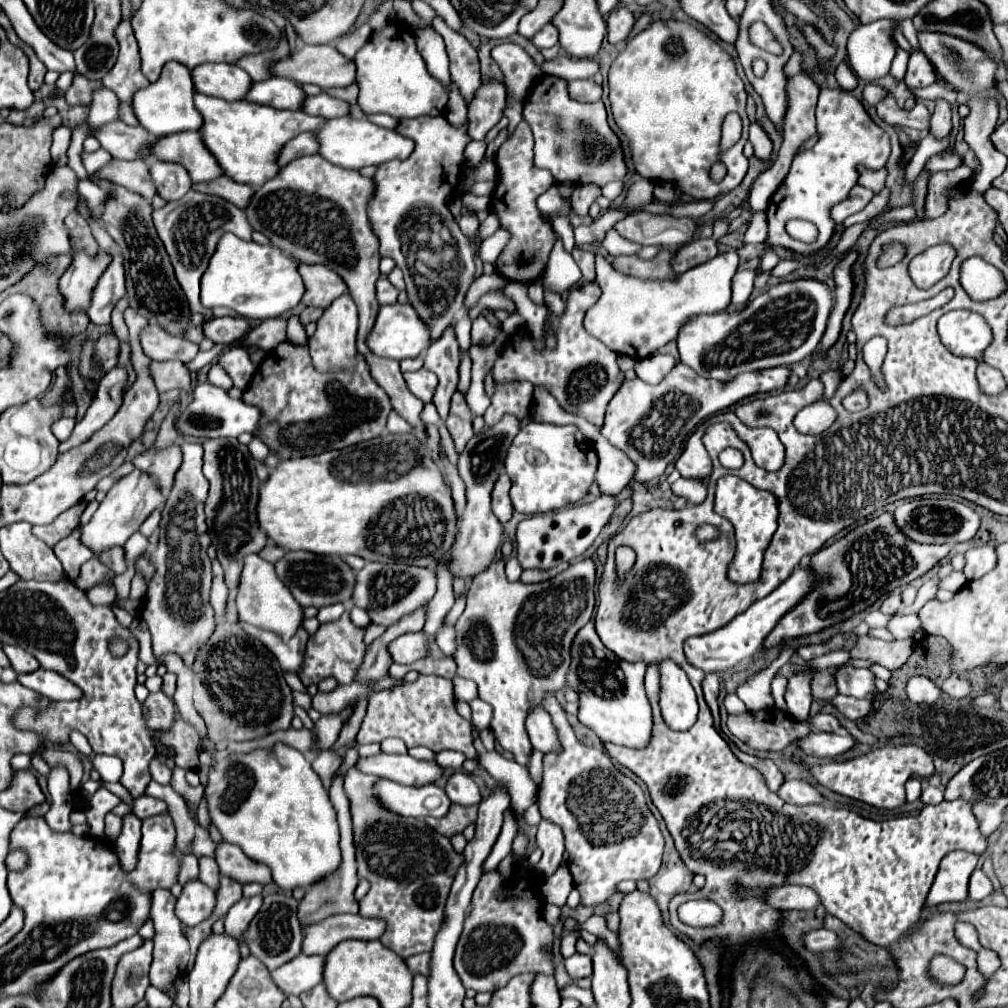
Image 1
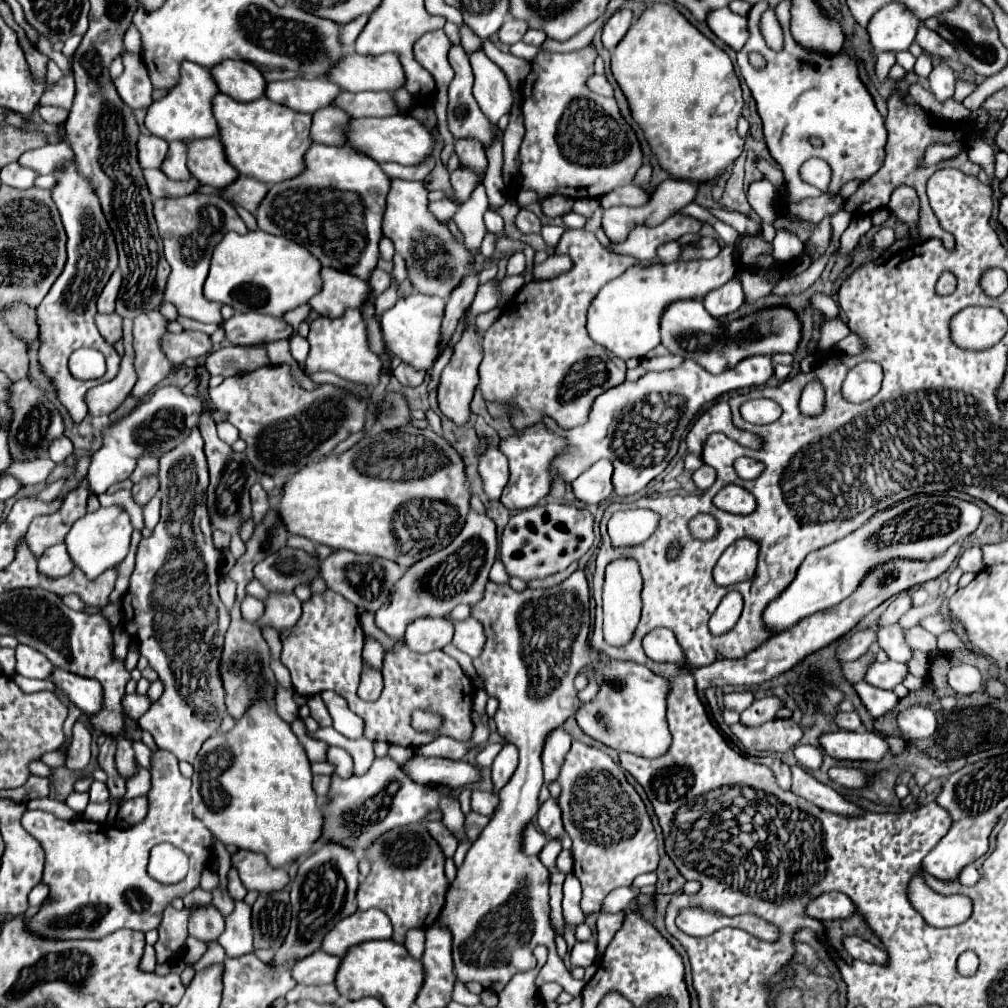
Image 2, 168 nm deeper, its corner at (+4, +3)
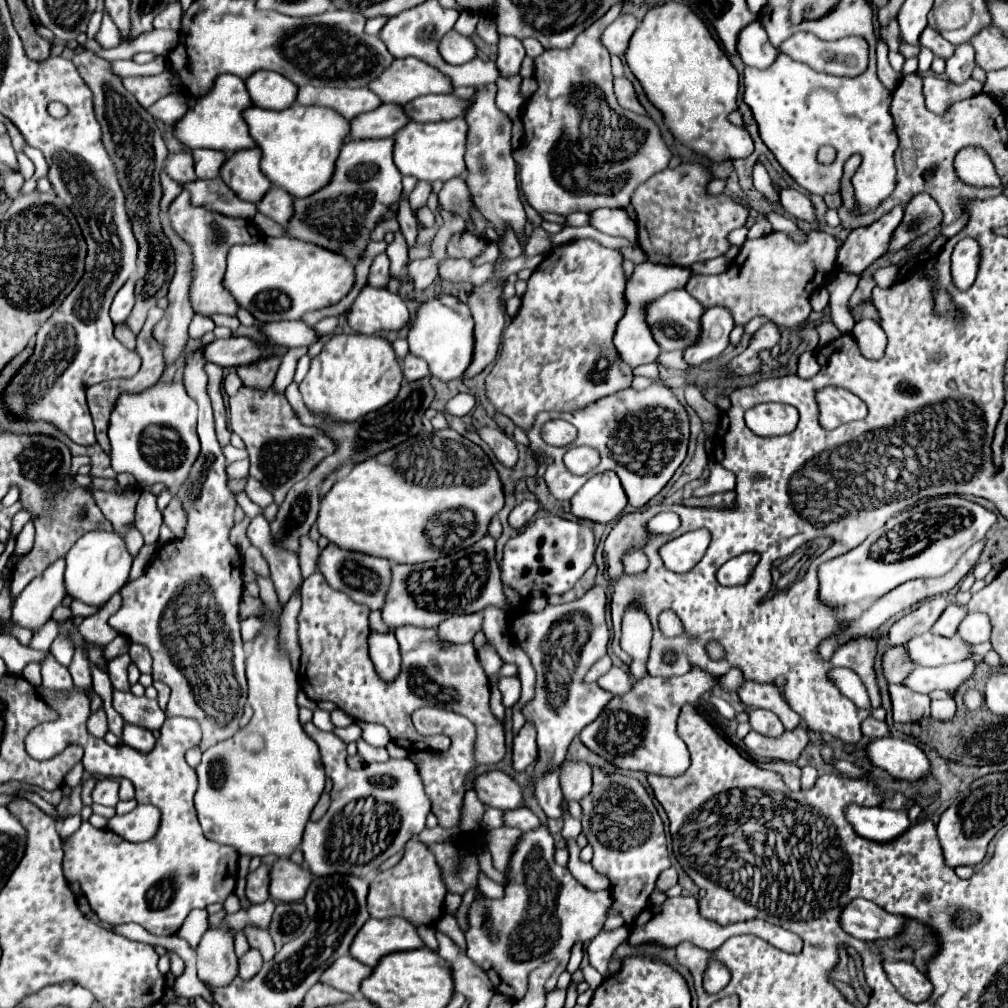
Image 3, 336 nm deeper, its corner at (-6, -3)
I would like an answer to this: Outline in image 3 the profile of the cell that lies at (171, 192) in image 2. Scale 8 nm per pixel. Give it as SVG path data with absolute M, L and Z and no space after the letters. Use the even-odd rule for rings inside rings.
M220 178L194 180L182 184L182 188L190 194L192 206L204 206L224 216L244 218L244 220L252 220L256 214L256 206L252 202L240 200Z

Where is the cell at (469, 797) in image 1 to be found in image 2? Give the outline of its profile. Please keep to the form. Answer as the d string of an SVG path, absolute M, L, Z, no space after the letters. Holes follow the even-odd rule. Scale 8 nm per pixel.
M474 790L474 794L472 794L472 810L478 814L484 814L484 816L494 814L494 810L498 808L498 802L500 802L498 794L492 794L492 792Z

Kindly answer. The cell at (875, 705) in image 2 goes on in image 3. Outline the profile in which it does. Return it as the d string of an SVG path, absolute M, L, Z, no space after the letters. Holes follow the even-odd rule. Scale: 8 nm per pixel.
M890 684L888 690L894 722L916 722L924 716L930 716L930 698L926 694L902 688L902 684Z

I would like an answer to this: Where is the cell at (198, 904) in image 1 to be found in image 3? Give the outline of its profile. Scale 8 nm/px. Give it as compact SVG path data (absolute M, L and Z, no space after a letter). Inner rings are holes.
M208 928L196 948L198 952L198 978L212 988L224 986L238 974L234 954L234 930Z

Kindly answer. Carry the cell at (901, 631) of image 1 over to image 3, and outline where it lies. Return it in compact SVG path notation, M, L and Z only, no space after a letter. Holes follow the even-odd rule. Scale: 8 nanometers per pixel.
M966 614L966 618L958 626L958 636L968 644L982 644L990 638L988 616L984 614Z

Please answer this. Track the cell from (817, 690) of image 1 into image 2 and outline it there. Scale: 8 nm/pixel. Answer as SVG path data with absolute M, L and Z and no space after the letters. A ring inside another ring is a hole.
M876 644L876 646L872 646L870 652L866 652L862 658L858 658L858 660L854 660L854 662L844 662L844 666L842 666L844 676L846 676L852 684L864 680L866 670L876 662L876 652L878 652L878 650L880 650L880 648L878 648L878 644Z

